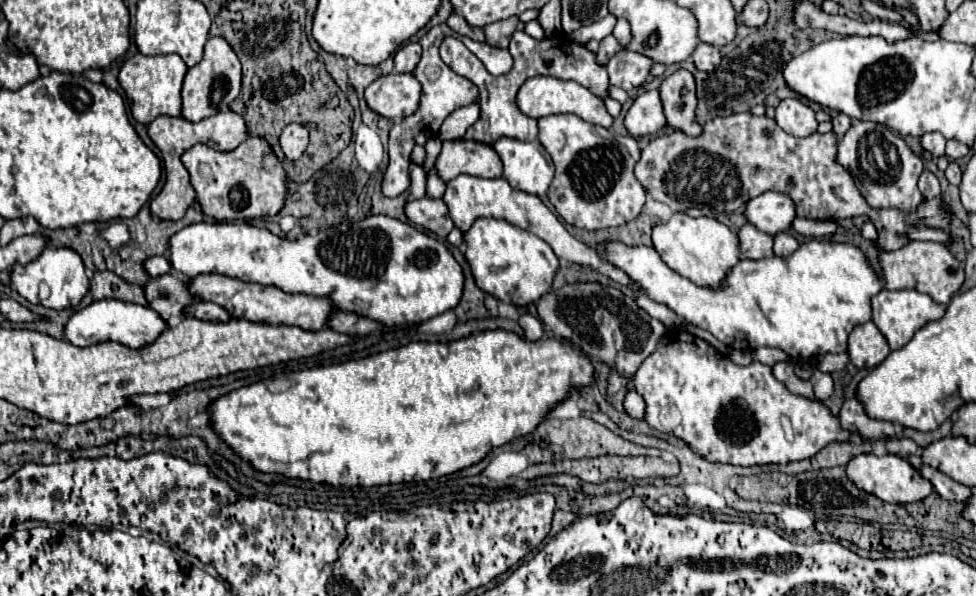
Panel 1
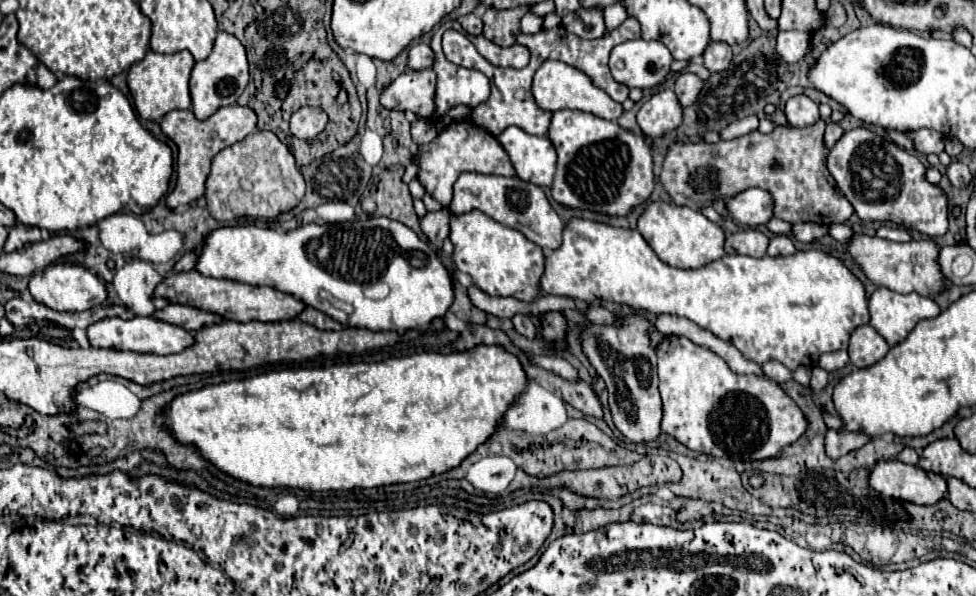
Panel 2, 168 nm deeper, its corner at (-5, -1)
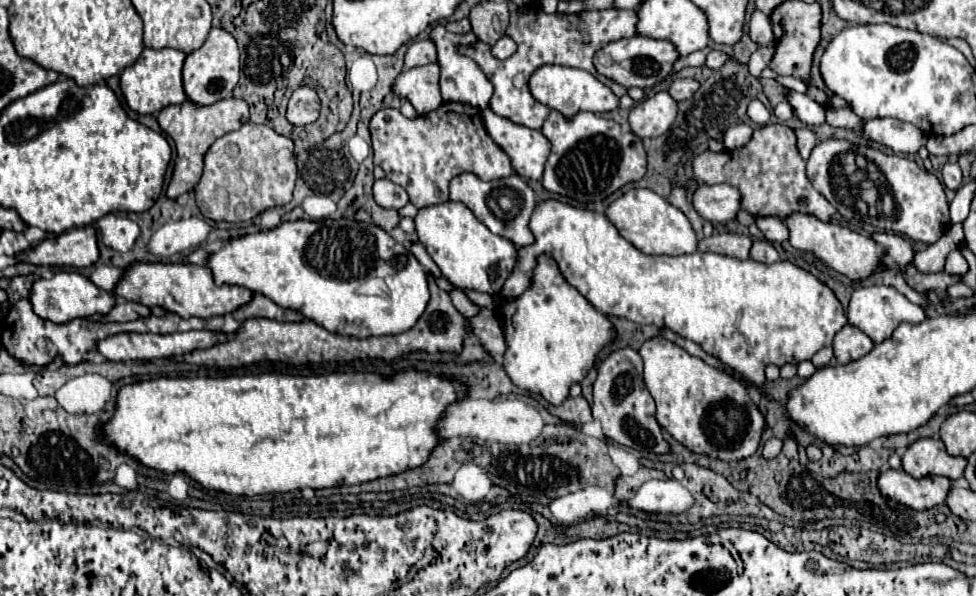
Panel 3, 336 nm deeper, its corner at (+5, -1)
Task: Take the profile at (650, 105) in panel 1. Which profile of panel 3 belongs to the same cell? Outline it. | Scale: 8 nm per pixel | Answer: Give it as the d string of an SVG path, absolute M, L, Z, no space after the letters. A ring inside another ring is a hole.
M659 91L653 97L631 107L629 125L637 137L659 137L663 135L677 117L677 101L667 93Z

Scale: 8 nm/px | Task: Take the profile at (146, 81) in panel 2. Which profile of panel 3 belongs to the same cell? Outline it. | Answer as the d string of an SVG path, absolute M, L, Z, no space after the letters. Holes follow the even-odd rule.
M143 49L141 57L133 65L125 67L125 71L121 73L121 91L125 95L127 105L139 115L153 115L163 107L181 105L183 101L187 101L181 83L183 61L185 61L185 53L177 49L159 49L159 51Z

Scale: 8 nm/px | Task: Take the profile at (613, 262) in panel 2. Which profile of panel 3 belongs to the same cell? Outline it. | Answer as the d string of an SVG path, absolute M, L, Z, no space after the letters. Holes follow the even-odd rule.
M543 201L535 207L531 223L529 223L535 243L519 249L517 267L505 281L501 289L501 297L515 299L531 285L531 273L537 265L537 257L549 255L557 261L561 275L567 283L577 289L597 311L603 315L623 317L641 325L657 325L671 327L685 339L699 343L707 353L719 357L725 365L733 367L737 373L755 381L757 385L765 383L765 367L777 365L783 367L787 363L799 365L801 361L809 361L819 349L831 347L833 337L847 325L847 315L833 293L821 279L813 273L797 267L791 261L777 261L773 265L765 265L753 259L735 259L719 253L691 253L679 257L667 255L645 255L635 249L629 241L625 241L617 227L603 215L587 209L575 209L561 201Z

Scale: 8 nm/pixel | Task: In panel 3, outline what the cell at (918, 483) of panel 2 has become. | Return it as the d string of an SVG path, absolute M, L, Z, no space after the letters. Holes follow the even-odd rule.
M887 469L877 477L877 489L915 511L931 509L945 501L951 481L947 477L915 479L903 469Z

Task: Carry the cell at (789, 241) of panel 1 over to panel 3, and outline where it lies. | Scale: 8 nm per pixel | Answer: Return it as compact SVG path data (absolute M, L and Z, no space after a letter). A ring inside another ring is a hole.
M753 241L753 247L751 247L751 259L755 261L761 261L761 263L775 263L779 259L779 253L777 249L773 247L771 241Z

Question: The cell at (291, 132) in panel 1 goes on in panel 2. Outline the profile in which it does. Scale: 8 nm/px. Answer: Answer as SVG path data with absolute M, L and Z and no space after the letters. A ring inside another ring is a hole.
M301 107L291 117L291 133L301 139L317 137L327 125L327 113L321 107Z

